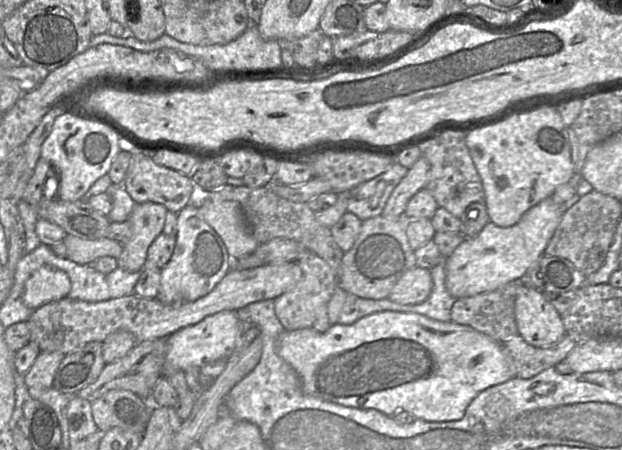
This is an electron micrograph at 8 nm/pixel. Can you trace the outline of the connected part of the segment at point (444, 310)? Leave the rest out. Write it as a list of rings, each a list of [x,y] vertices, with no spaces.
[[[445,261],[430,269],[433,287],[429,297],[422,303],[408,305],[407,310],[390,310],[392,312],[419,314],[430,319],[449,322],[451,321],[451,309],[457,299],[452,297],[445,285],[446,268]]]

